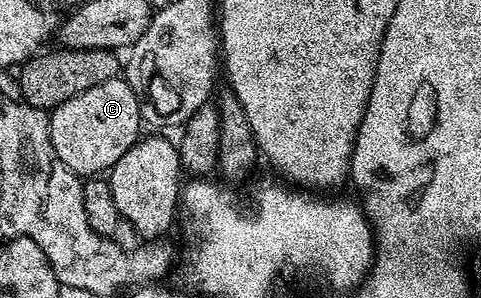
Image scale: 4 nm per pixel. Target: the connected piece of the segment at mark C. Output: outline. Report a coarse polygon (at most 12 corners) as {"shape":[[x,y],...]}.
{"shape":[[125,79],[88,87],[50,113],[54,156],[83,179],[139,140]]}

